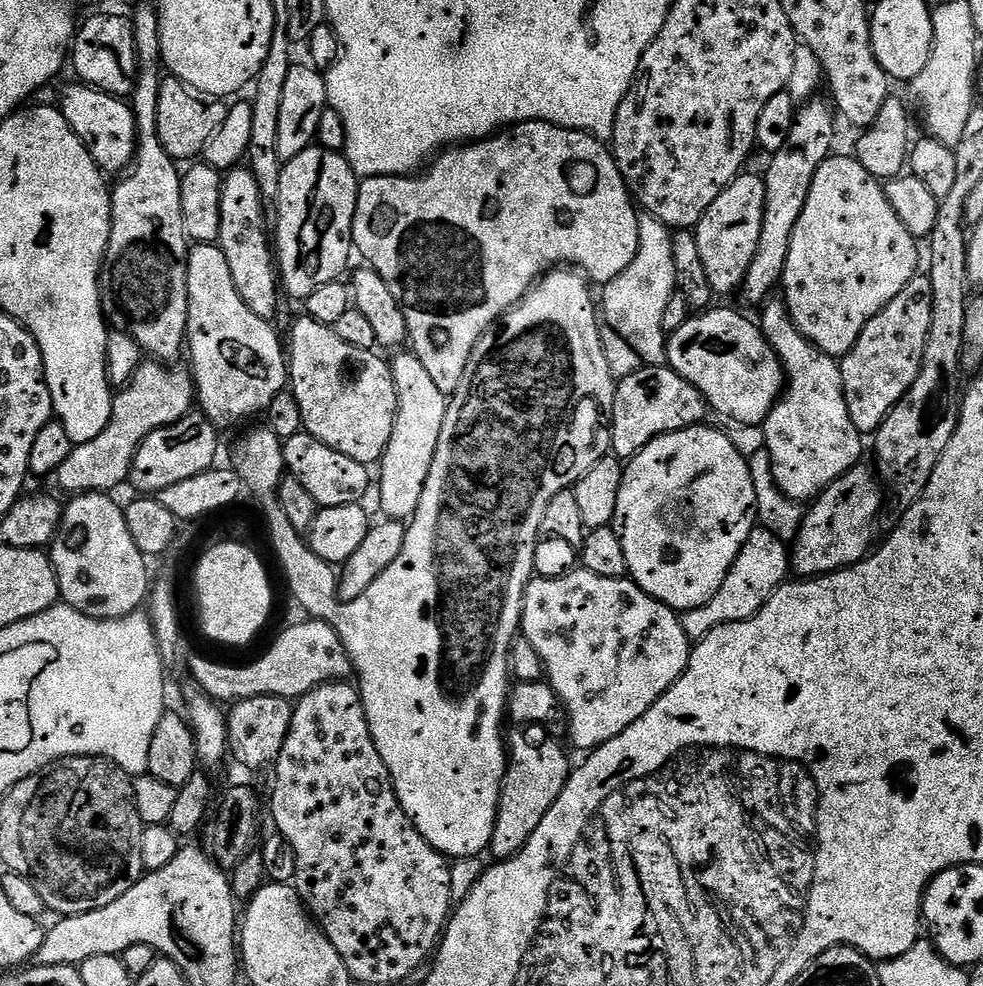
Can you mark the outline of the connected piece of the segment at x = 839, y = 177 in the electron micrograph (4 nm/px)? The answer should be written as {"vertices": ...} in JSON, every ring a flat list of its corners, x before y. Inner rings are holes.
{"vertices":[[833,154,826,162,822,162,822,166,818,166,818,174,814,174,814,182,810,186,810,198,806,198,806,206,802,206,802,214,798,218,798,226,794,226,794,234,790,238,790,254,782,281,782,292,784,288,782,299,788,308,794,326,798,326,800,333,813,346,828,356,843,358,854,346,854,342,858,342,862,330,866,330,866,322,870,322,870,318,874,318,874,314,878,314,890,302,894,302,894,298,898,298,898,294,902,294,902,290,906,290,906,286,918,275,919,268,916,267,919,264,922,264,921,245,912,237,910,230,906,230,906,226,902,226,902,222,898,222,898,214,894,214,894,208,890,206,884,193,884,184,872,177,866,170,866,166,859,164,855,155]]}

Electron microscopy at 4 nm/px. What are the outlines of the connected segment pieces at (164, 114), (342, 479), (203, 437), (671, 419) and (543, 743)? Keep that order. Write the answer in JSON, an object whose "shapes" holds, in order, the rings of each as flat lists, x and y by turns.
{"shapes":[[[165,75,158,90,158,138,173,160,192,162,203,153,206,142,222,130,229,105,220,98,205,98,184,85,176,76]],[[303,430,283,441,283,445,287,475,298,478,298,482,320,508,350,506,365,499,363,496,368,492,368,483,374,480,373,473,372,476,368,473,371,472,369,465,354,462,354,458,334,450,334,446,326,446,326,442,318,442,318,438]],[[189,414,177,424,154,430,154,434,140,444,132,463,130,484,137,488,137,493,159,494,178,482,186,482,186,478,208,471,217,463,216,451,220,448,220,440,216,436,219,436,218,430,203,414]],[[637,367,637,372,620,376,614,394,612,411,611,451,620,458,638,455,654,438,677,432,683,428,694,428,705,423,704,415,710,409,697,388,686,382,674,369]],[[541,724,516,726,507,733,508,770,500,787,500,801,494,822,494,834,488,843,493,861,510,860,526,846,530,834,538,830,542,818,550,814,550,806,558,802,558,794,572,775,573,761,568,761,561,741]]]}

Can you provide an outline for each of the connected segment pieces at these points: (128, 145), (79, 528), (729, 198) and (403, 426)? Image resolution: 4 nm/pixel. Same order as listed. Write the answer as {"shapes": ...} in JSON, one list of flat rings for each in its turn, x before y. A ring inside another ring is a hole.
{"shapes":[[[82,82,75,83,68,88,65,87,61,95,60,109,67,124,90,150,91,157,102,172,123,173,136,155,137,126,131,105,119,97,98,91]],[[85,492,63,505,60,531,50,545,60,600,95,620,117,620,137,611,149,599,149,561,134,546,123,507,103,492]],[[741,174,714,198,710,210,696,223,695,233,698,251,702,254,702,266,706,266,706,278,710,278,710,286,717,297,739,293,740,284,746,278,746,270,750,270,750,262,754,262,754,250,758,250,758,238,762,234,762,218,766,206,766,186,763,175,748,176]],[[404,350,393,356,396,357,391,357,390,363,396,387,396,421,388,449,384,451,384,459,378,464,378,484,380,480,380,508,384,511,383,515,404,522,418,510,418,502,434,462,438,438,442,434,442,422,446,422,449,397,438,390,434,378,430,378,426,366,418,362,415,352]]]}

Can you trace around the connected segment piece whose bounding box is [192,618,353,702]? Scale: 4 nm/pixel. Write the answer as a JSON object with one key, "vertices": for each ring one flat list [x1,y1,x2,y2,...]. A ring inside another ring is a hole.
{"vertices":[[308,618,305,621,305,624,286,629,269,646,265,656,241,668,236,664,219,664,204,656,194,657,192,676,200,687,197,689,217,702,235,702,259,696,280,696,283,700,295,701,323,684,347,681,353,675,353,670,346,646,342,646,342,638,338,638,332,625,324,620]]}

